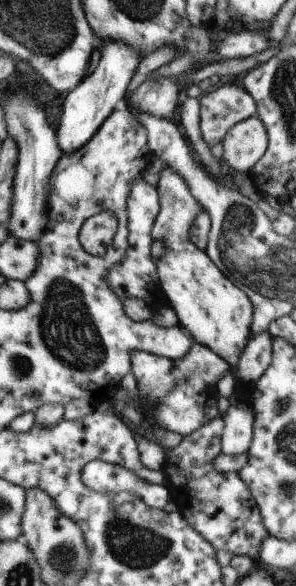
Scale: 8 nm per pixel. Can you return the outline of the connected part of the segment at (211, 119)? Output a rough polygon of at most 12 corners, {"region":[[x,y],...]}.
{"region":[[223,81],[200,99],[200,134],[214,148],[254,98]]}

